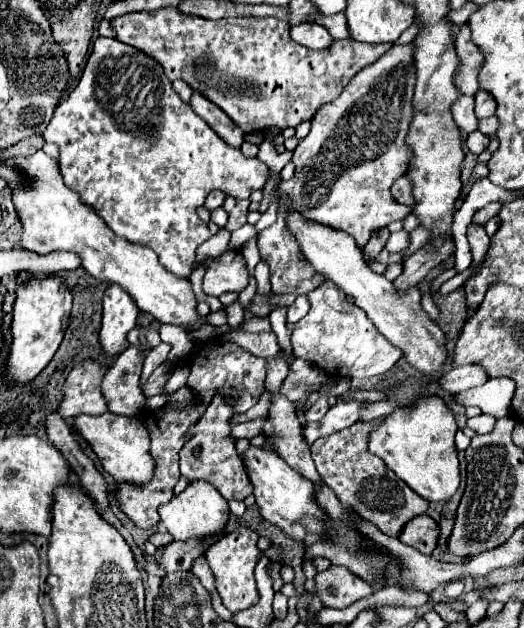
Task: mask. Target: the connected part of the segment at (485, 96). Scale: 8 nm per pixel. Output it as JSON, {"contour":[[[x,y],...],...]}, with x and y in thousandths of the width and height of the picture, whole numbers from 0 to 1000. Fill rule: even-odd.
{"contour":[[[916,142],[908,151],[908,186],[924,189],[924,186],[939,186],[939,183],[947,183],[947,161],[935,148]]]}

